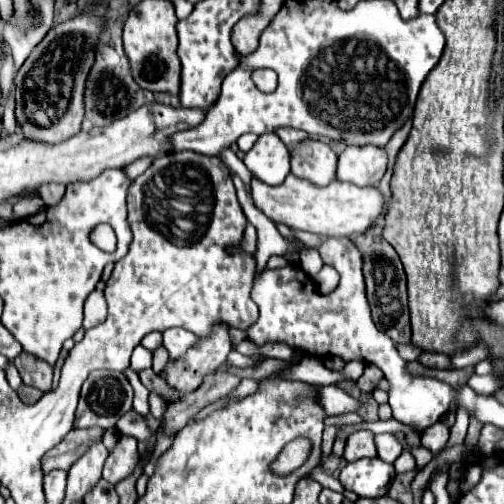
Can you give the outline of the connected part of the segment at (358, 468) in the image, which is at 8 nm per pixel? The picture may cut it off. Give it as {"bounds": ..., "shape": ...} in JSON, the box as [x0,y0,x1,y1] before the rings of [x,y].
{"bounds":[339,457,395,497],"shape":[[[379,457],[375,459],[359,459],[347,463],[341,469],[339,481],[347,491],[357,493],[359,497],[383,497],[389,491],[389,483],[395,477],[395,469],[383,463]]]}

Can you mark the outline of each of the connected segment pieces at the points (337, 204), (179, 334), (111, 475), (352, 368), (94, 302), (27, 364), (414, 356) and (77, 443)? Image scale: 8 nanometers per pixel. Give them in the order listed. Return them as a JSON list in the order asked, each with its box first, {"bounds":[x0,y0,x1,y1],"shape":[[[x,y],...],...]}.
[{"bounds":[251,175,383,237],"shape":[[[287,175],[287,179],[277,187],[253,177],[251,197],[255,207],[259,207],[259,211],[263,211],[273,223],[285,223],[291,229],[323,237],[351,237],[355,233],[363,233],[383,209],[383,195],[375,187],[355,187],[339,181],[333,181],[327,187],[315,187],[295,175]]]},{"bounds":[163,327,199,361],"shape":[[[175,327],[171,331],[163,331],[163,347],[169,351],[169,361],[181,359],[189,349],[199,343],[199,337],[191,331]]]},{"bounds":[103,435,139,485],"shape":[[[119,435],[117,445],[109,451],[109,457],[103,467],[103,479],[109,479],[109,483],[117,485],[127,475],[131,475],[139,463],[139,451],[137,451],[137,439],[129,435]]]},{"bounds":[339,361,365,381],"shape":[[[349,361],[339,373],[341,373],[347,381],[355,381],[355,379],[363,373],[363,369],[365,369],[365,363],[363,363],[363,361]]]},{"bounds":[82,291,107,329],"shape":[[[93,291],[85,301],[85,321],[82,326],[85,329],[91,329],[91,327],[103,323],[105,317],[107,317],[107,303],[103,297],[103,291]]]},{"bounds":[13,351,53,391],"shape":[[[25,351],[13,361],[13,365],[19,369],[19,375],[23,379],[25,385],[37,387],[41,391],[49,391],[51,389],[51,379],[53,379],[53,367],[43,361],[37,359],[35,355],[27,355]]]},{"bounds":[397,343,423,361],"shape":[[[399,343],[397,349],[399,349],[399,355],[401,355],[405,361],[419,361],[419,357],[421,357],[421,353],[423,353],[423,351],[421,351],[419,347],[415,347],[413,343],[407,343],[407,345]]]},{"bounds":[41,427,103,473],"shape":[[[89,427],[89,429],[71,429],[61,443],[57,443],[53,449],[49,449],[41,459],[43,473],[51,473],[53,469],[69,471],[69,467],[79,459],[79,455],[87,449],[87,443],[95,439],[95,435],[103,435],[101,427]]]}]

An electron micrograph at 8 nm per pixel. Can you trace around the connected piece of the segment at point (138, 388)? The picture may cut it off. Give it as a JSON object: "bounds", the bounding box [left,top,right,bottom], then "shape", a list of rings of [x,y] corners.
{"bounds":[125,369,149,415],"shape":[[[127,369],[125,373],[127,373],[129,383],[131,383],[133,389],[135,389],[133,409],[135,409],[137,413],[141,413],[141,415],[149,415],[149,391],[147,391],[147,387],[143,387],[143,383],[141,383],[139,377],[137,377],[137,373],[133,373],[131,369]]]}

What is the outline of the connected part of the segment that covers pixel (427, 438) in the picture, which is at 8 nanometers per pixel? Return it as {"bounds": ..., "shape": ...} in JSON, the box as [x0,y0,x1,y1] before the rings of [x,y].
{"bounds":[421,423,449,455],"shape":[[[435,423],[435,427],[429,427],[425,433],[423,433],[423,439],[421,439],[421,445],[427,447],[433,455],[437,455],[445,443],[449,439],[449,427],[445,423]]]}

